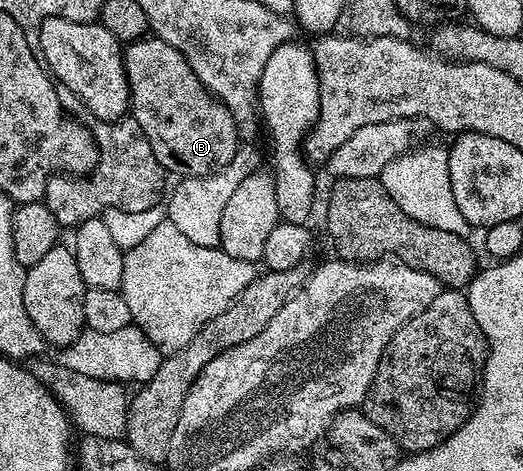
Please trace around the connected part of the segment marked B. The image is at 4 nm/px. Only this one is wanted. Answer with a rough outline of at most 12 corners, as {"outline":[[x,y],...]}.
{"outline":[[125,45],[132,119],[178,178],[237,154],[234,115],[184,54]]}

